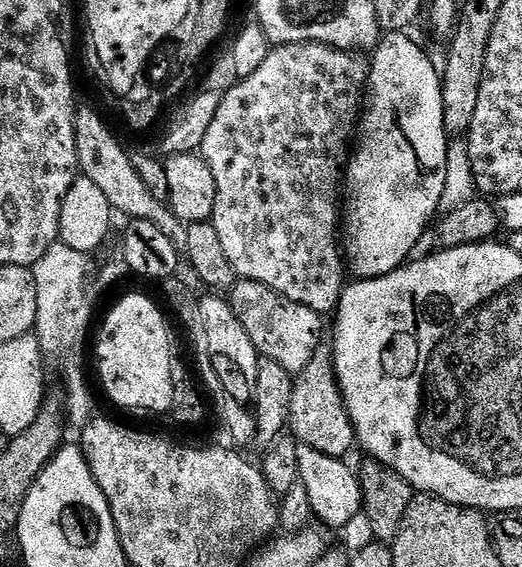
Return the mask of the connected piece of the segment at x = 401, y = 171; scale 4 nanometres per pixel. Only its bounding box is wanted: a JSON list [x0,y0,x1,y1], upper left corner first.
[344,32,450,278]

